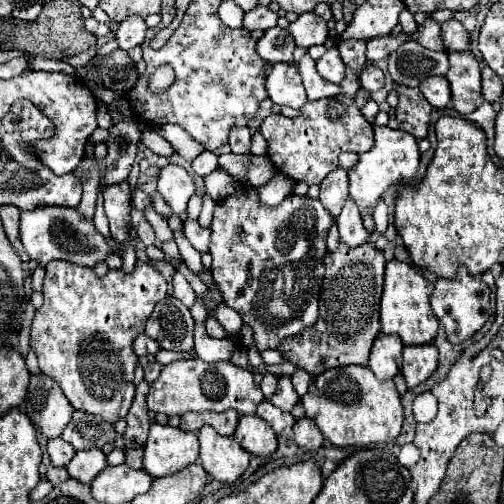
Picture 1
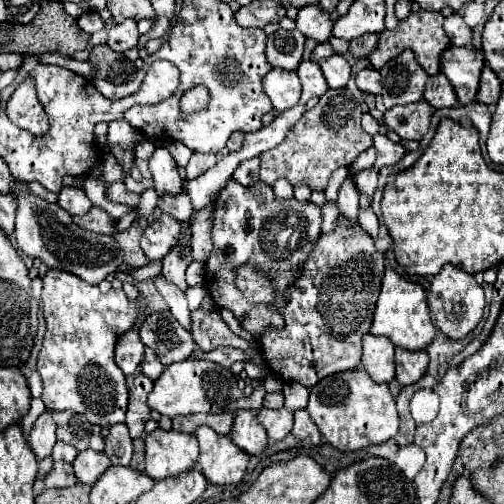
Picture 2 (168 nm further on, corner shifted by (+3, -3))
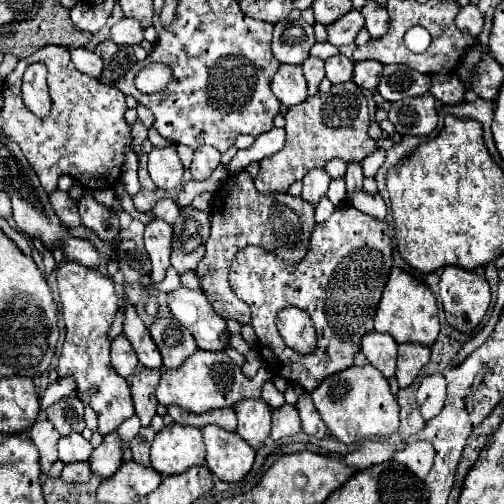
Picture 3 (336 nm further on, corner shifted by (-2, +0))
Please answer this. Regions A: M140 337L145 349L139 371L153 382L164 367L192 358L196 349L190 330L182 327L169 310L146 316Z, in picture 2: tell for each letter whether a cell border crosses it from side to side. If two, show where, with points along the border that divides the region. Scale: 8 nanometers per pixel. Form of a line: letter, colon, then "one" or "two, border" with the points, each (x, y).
A: two, border (145, 347), (149, 346), (164, 366)

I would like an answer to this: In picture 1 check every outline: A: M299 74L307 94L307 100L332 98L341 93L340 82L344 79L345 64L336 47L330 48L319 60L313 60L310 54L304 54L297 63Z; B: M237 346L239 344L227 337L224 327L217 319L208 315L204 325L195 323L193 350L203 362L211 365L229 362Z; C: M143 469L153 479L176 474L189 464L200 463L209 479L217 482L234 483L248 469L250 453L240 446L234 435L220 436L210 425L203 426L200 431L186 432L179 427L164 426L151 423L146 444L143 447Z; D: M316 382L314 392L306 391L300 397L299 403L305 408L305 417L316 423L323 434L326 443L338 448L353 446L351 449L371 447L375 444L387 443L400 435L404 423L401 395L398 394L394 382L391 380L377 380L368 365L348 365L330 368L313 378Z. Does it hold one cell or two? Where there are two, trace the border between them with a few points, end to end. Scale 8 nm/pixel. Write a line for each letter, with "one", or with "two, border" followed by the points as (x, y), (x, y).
A: two, border (315, 60), (315, 70), (324, 79), (338, 85)
B: two, border (203, 325), (205, 331), (212, 337), (226, 337)
C: two, border (197, 433), (196, 437), (199, 443), (198, 461)
D: one

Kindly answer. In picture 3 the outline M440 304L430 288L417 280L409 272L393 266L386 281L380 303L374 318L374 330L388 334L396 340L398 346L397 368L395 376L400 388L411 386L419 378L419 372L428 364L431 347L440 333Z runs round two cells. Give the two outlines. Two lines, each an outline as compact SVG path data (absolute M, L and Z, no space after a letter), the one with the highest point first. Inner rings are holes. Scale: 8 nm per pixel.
M393 266L377 306L374 330L392 336L398 345L414 343L432 347L441 330L438 318L439 310L438 297L430 291L424 282L417 280L402 268Z
M402 343L398 346L395 376L400 388L411 386L419 378L419 372L428 364L431 347L422 344Z

